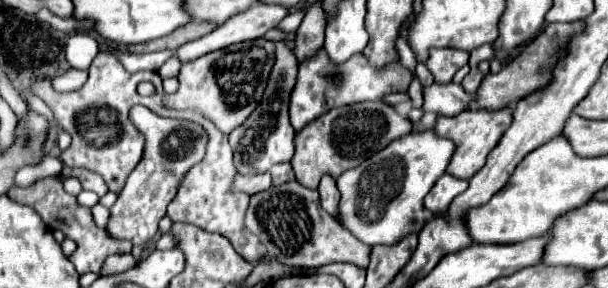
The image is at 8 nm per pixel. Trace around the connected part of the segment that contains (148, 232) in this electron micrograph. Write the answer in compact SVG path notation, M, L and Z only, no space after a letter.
M135 105L129 117L145 135L145 153L141 163L129 175L127 185L119 193L115 205L111 207L111 217L105 231L113 239L127 239L133 245L145 245L155 237L157 225L165 217L167 205L173 199L173 193L177 191L177 185L185 175L185 169L191 169L191 165L203 159L207 137L199 125L157 117L153 111L141 105Z

